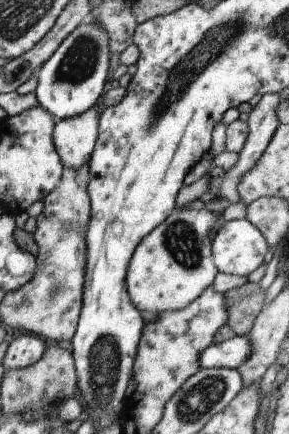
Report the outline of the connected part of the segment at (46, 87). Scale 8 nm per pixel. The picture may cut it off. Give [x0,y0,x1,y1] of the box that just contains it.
[37,19,109,119]

